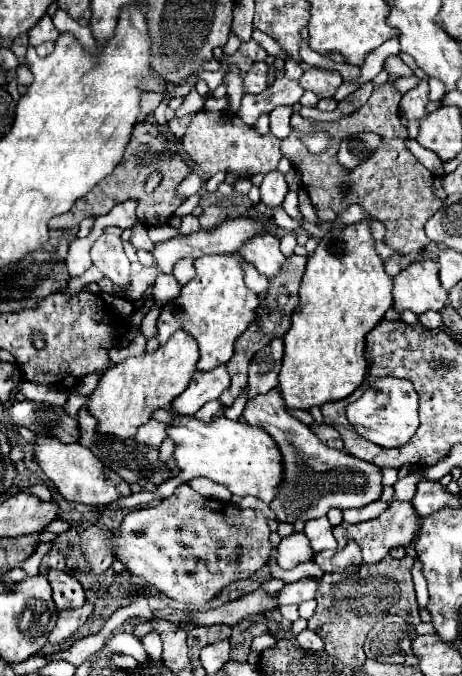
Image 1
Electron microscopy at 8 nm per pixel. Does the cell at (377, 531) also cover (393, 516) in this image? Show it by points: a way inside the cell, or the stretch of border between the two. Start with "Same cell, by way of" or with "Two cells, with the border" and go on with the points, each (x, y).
Same cell, by way of (390, 528)

